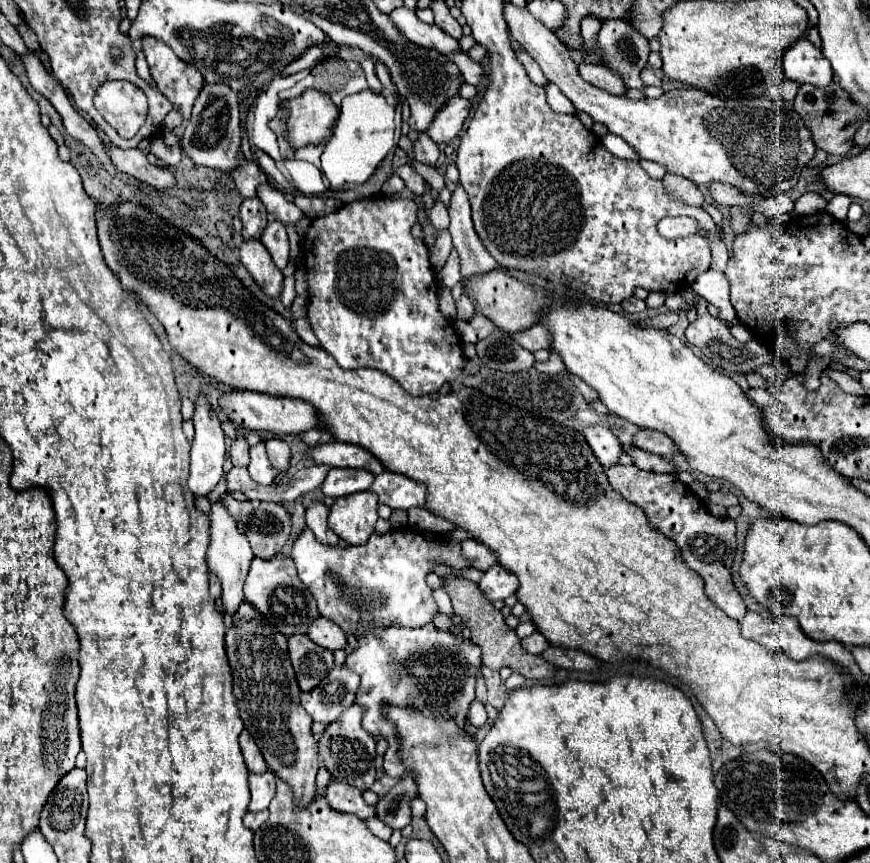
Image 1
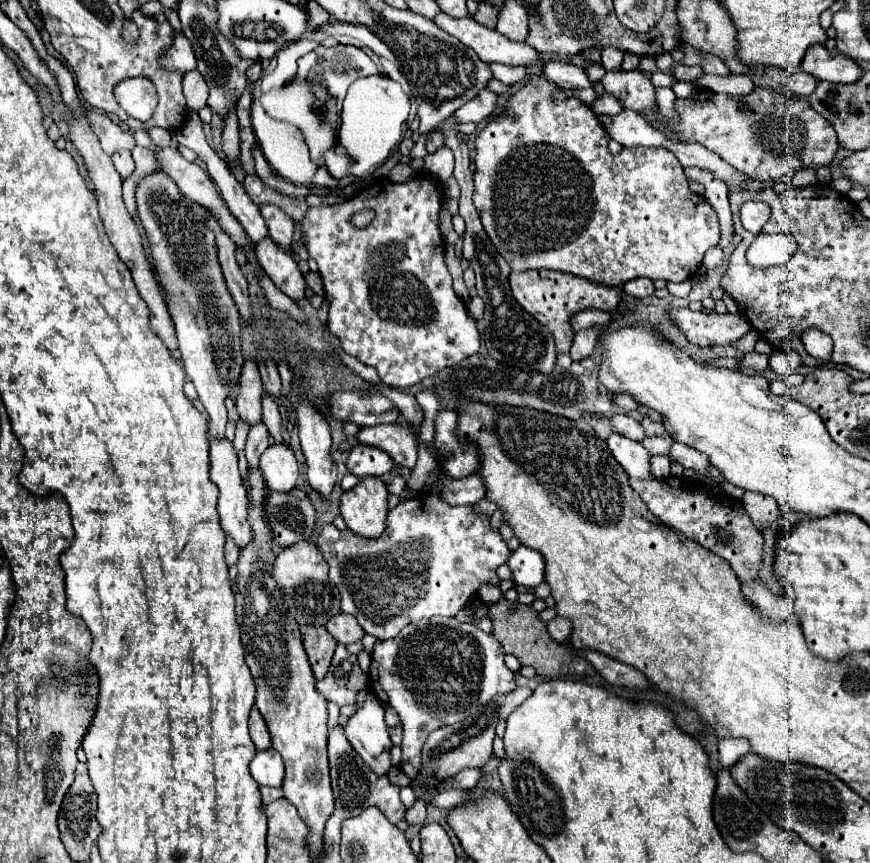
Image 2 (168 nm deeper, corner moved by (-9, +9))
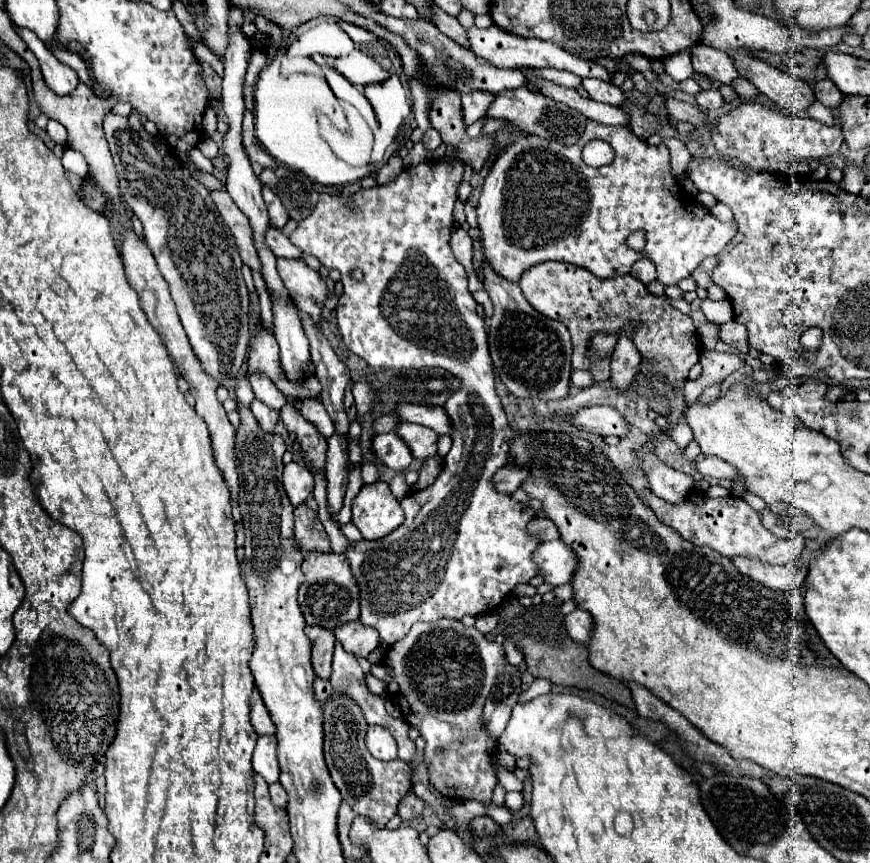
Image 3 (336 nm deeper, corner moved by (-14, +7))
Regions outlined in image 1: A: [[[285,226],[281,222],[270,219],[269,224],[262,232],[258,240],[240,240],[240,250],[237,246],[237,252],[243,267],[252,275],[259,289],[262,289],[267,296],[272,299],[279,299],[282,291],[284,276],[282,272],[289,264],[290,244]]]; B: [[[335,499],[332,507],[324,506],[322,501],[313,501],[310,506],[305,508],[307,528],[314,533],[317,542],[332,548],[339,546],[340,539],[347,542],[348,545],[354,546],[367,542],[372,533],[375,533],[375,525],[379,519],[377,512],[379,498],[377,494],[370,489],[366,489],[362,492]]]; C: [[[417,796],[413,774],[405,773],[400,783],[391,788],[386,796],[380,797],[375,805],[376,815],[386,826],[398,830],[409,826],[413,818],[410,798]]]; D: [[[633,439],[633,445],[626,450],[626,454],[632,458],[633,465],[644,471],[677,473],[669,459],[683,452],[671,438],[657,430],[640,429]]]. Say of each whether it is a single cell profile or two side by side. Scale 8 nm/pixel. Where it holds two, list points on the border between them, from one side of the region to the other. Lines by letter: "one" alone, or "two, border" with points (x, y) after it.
A: two, border (260, 239), (273, 263), (280, 271)
B: two, border (329, 507), (326, 517), (327, 525), (340, 538)
C: one
D: two, border (633, 445), (651, 451), (668, 459)

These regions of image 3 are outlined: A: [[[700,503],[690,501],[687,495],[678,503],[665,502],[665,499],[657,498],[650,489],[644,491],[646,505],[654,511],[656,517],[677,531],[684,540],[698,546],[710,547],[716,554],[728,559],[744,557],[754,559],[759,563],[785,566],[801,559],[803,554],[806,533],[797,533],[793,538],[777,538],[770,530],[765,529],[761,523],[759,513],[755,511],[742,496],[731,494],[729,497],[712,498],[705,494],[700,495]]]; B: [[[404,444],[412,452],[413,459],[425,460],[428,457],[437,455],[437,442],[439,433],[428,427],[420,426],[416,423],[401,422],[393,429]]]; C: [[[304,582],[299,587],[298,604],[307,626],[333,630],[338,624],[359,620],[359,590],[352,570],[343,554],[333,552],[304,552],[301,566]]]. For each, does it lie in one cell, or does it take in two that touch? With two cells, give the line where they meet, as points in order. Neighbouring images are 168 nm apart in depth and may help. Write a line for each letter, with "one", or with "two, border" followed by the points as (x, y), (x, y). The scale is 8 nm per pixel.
A: one
B: one
C: one

